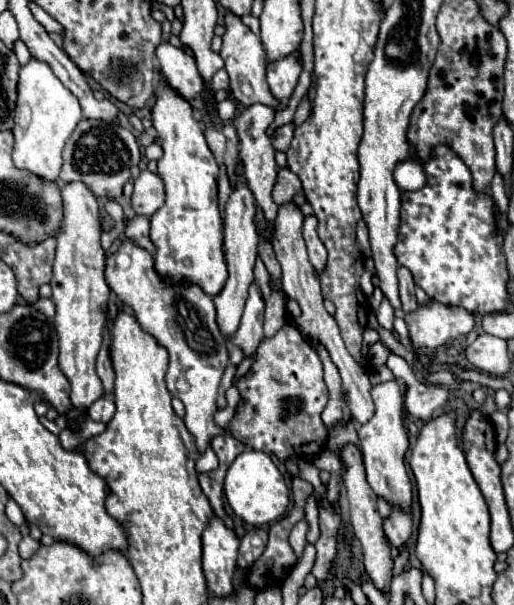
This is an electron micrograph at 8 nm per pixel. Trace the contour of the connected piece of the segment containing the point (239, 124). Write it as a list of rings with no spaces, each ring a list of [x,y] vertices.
[[[252,104],[252,106],[244,108],[234,120],[238,138],[240,138],[240,160],[244,164],[244,178],[256,198],[258,208],[262,210],[262,214],[268,222],[274,222],[276,212],[278,212],[278,206],[272,200],[272,186],[276,182],[276,160],[274,160],[276,150],[272,146],[272,140],[266,136],[266,128],[270,126],[272,120],[274,120],[274,110],[268,106],[262,106],[262,104]]]

